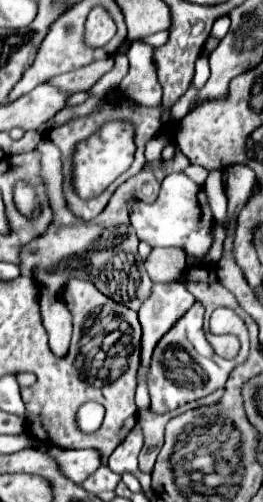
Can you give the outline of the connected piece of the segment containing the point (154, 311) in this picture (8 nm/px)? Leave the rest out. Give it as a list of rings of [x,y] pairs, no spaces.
[[[170,281],[170,283],[154,283],[148,299],[140,305],[138,317],[140,317],[140,325],[142,325],[142,367],[138,373],[138,389],[136,389],[136,405],[138,409],[148,407],[148,391],[146,391],[146,371],[148,371],[148,361],[152,355],[152,349],[156,347],[156,341],[160,341],[160,337],[180,319],[180,315],[184,315],[190,305],[194,303],[194,295],[186,289],[184,283],[180,281]]]

